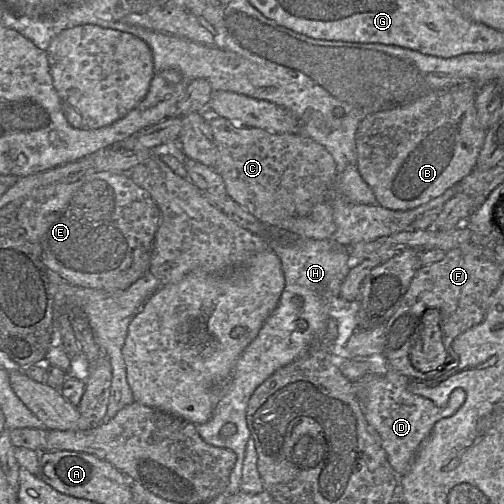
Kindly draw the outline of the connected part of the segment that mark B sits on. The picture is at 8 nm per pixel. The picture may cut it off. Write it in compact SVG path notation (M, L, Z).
M456 86L432 92L399 108L372 113L361 121L356 133L356 165L374 192L376 205L394 211L412 210L442 195L475 169L487 130L477 120L476 94L473 86Z

